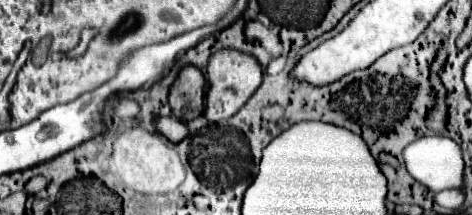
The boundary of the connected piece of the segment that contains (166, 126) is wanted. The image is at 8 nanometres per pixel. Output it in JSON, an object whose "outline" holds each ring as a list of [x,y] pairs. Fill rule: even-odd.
{"outline":[[[156,117],[156,131],[162,133],[170,143],[180,143],[184,137],[188,137],[188,125],[174,117]]]}

